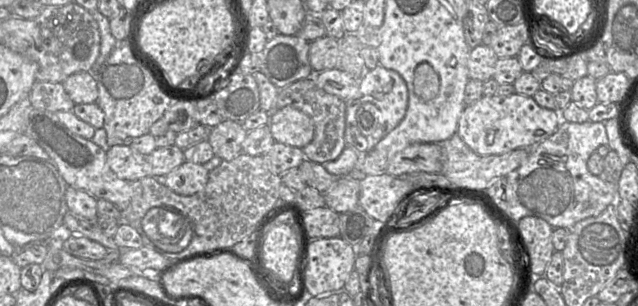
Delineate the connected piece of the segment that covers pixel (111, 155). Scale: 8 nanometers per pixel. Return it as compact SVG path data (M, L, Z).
M115 145L106 150L106 160L111 170L121 179L135 181L151 176L147 156L128 145Z

